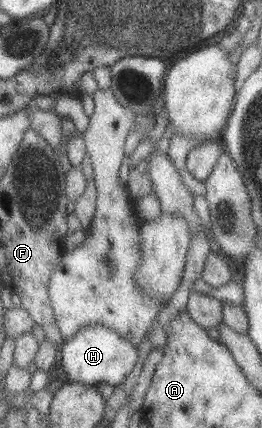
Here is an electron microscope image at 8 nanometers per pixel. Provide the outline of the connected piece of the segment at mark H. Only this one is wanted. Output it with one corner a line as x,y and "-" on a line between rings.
100,324
81,327
60,346
60,365
68,381
87,386
96,387
98,383
118,386
134,367
136,358
137,348
133,344

